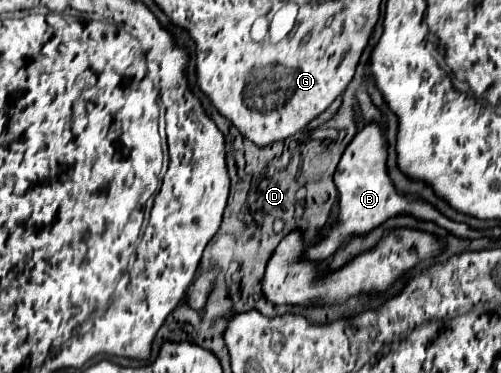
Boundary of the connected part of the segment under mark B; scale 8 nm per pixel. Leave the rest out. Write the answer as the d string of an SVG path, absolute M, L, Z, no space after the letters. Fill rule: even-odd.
M369 123L353 137L353 141L347 145L347 149L339 161L339 167L335 171L335 185L339 189L339 215L337 215L335 223L331 225L331 229L307 249L309 261L315 261L315 263L327 261L339 247L349 243L351 237L357 237L357 235L365 237L369 231L373 231L375 227L379 227L381 223L385 223L387 219L397 217L397 215L411 215L419 221L433 221L455 237L463 237L463 239L481 237L481 231L473 231L465 223L449 221L437 209L433 209L429 203L419 201L419 199L409 199L409 197L395 193L395 187L389 179L385 161L387 161L387 145L383 139L383 131L379 125Z

